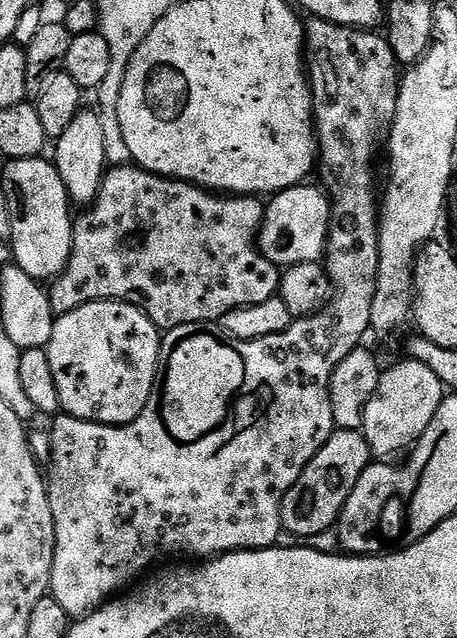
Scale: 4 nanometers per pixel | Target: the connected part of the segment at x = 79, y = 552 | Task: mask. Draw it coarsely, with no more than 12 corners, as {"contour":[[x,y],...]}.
{"contour":[[309,17],[332,292],[182,324],[128,426],[51,419],[50,597],[276,546],[369,337],[387,37]]}

